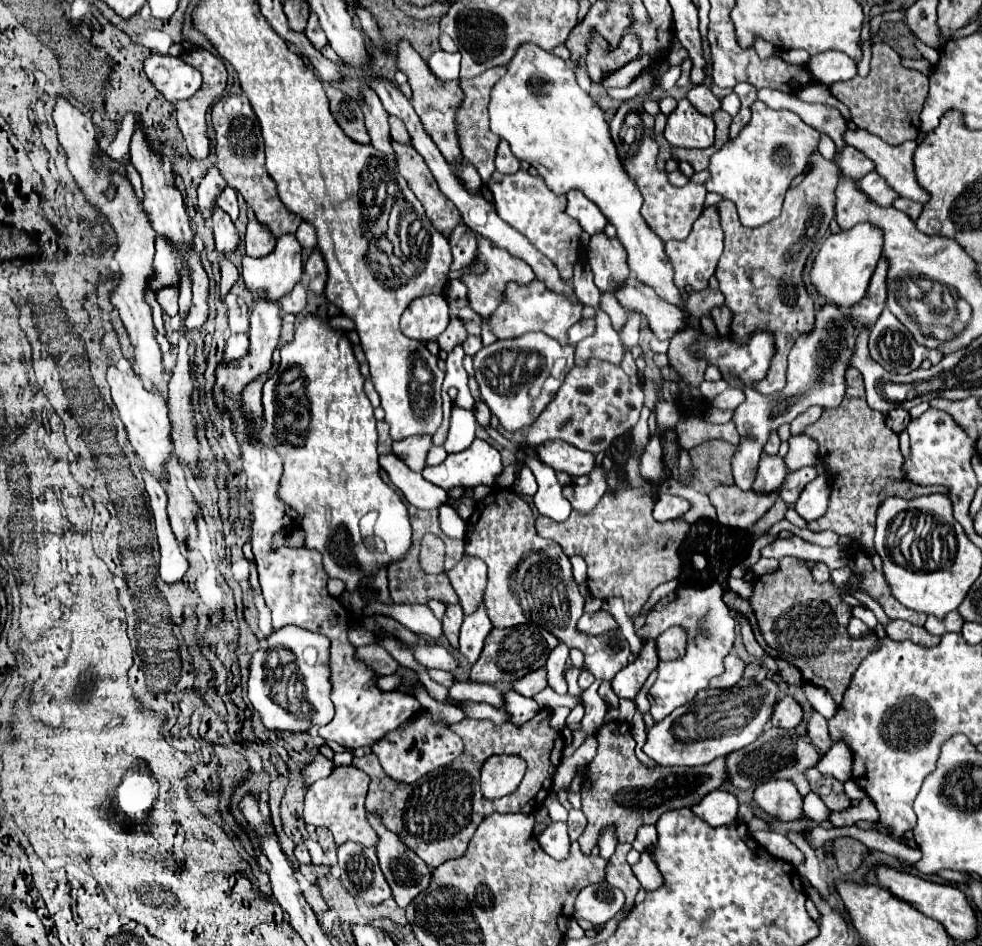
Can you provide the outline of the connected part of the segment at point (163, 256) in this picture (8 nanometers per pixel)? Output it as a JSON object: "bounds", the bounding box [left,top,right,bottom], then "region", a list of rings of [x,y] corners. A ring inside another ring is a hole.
{"bounds":[151,236,179,288],"region":[[[157,236],[155,240],[155,276],[151,280],[151,288],[165,288],[169,284],[179,284],[179,274],[177,274],[177,260],[175,260],[175,252],[173,246]]]}

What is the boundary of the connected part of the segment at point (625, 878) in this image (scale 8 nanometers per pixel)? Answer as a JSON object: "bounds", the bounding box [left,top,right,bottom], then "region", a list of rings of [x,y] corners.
{"bounds":[607,844,641,908],"region":[[[619,844],[617,852],[609,860],[609,870],[607,870],[607,882],[625,892],[625,896],[627,896],[627,904],[625,906],[627,908],[635,902],[635,894],[641,888],[639,880],[631,872],[631,866],[627,864],[627,858],[625,858],[629,850],[631,850],[631,844]]]}

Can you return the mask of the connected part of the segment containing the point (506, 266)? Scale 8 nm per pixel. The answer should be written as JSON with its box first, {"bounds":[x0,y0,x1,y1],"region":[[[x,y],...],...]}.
{"bounds":[461,234,535,318],"region":[[[477,234],[477,240],[479,240],[479,254],[477,254],[475,262],[485,262],[485,264],[487,264],[487,272],[481,274],[481,276],[465,276],[465,278],[461,278],[461,280],[463,280],[463,282],[467,284],[467,288],[469,288],[469,306],[471,306],[477,314],[481,314],[483,318],[489,318],[489,316],[497,310],[497,306],[501,304],[503,292],[505,292],[505,288],[507,288],[509,282],[525,284],[525,286],[527,286],[527,284],[531,284],[531,282],[535,280],[535,274],[533,274],[533,270],[529,268],[529,264],[521,262],[519,258],[513,258],[511,254],[505,254],[505,250],[497,250],[497,246],[491,246],[491,242],[489,242],[487,238],[481,238],[481,236]]]}

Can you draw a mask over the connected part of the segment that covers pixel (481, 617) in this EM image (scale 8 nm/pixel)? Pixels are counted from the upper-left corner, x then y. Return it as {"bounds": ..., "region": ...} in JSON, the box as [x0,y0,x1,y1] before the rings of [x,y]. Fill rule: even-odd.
{"bounds":[457,606,493,664],"region":[[[481,606],[481,610],[477,610],[477,614],[465,616],[457,652],[463,654],[469,660],[469,664],[475,664],[483,650],[483,642],[491,630],[493,630],[493,624],[489,622],[485,608]]]}

